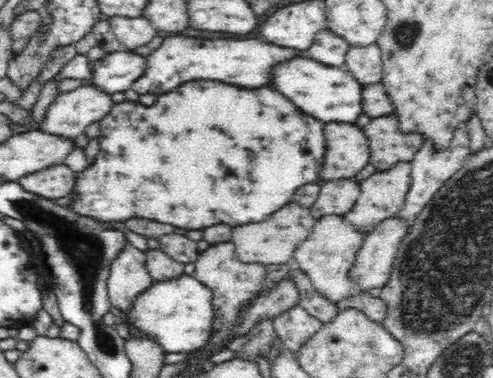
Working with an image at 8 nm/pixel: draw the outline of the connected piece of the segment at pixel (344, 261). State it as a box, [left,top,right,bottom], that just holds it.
[293,215,365,304]

